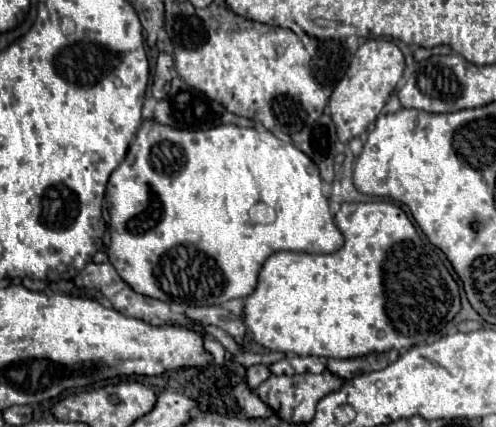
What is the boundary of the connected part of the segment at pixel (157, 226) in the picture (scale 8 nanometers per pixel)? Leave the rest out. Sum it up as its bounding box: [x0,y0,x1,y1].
[105,120,343,308]

